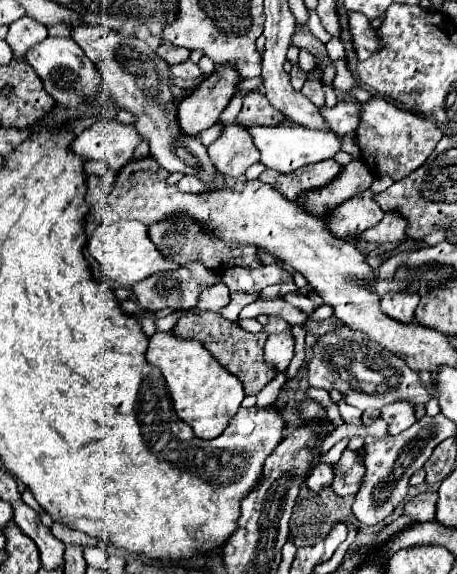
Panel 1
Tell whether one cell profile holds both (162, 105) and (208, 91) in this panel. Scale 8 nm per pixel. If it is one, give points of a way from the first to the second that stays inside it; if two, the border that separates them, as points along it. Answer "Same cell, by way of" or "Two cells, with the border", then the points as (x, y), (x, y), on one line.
Two cells, with the border (177, 104), (176, 117), (178, 118), (179, 132), (182, 132), (184, 135), (187, 135), (187, 138), (198, 138)

